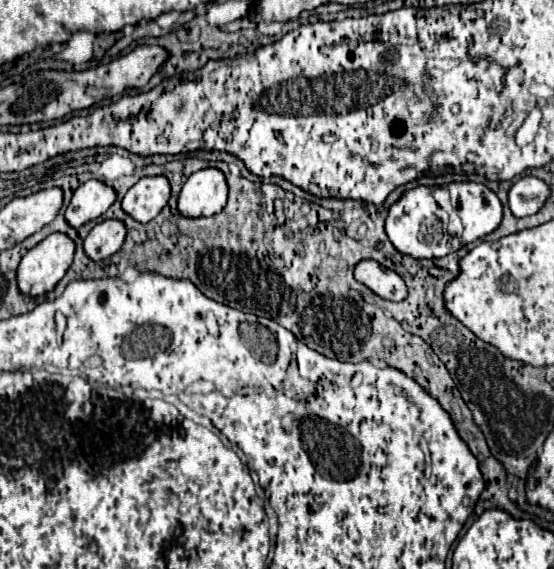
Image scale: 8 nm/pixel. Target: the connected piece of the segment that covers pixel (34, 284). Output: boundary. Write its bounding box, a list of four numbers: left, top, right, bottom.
[18,233,74,299]

